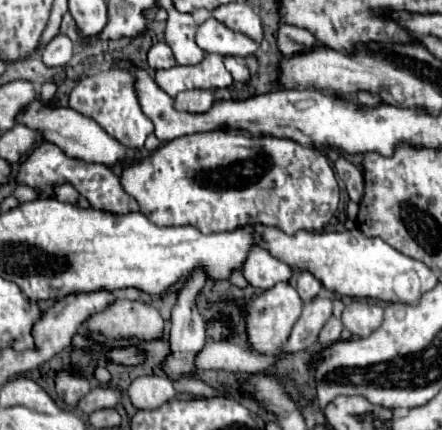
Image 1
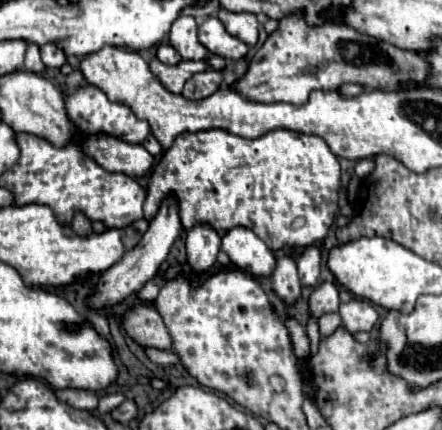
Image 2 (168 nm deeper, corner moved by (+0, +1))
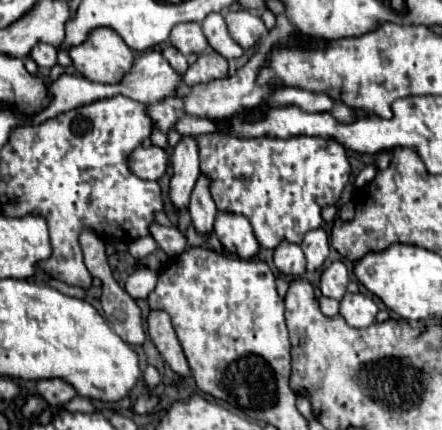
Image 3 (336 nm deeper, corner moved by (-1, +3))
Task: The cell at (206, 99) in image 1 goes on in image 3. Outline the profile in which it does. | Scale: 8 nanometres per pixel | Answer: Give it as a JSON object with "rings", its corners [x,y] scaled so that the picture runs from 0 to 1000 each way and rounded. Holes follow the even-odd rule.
{"rings":[[[473,121],[473,126],[455,126],[450,140],[428,153],[428,163],[414,177],[414,191],[437,205],[446,195],[464,195],[491,181],[509,181],[514,177],[514,140],[495,126],[495,121]]]}

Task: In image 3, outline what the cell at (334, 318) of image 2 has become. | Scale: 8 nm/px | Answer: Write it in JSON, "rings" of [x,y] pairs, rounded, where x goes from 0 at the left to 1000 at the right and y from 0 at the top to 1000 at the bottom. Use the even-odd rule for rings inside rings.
{"rings":[[[726,688],[722,712],[726,712],[726,726],[731,726],[740,740],[753,740],[753,735],[767,730],[767,702],[762,702],[762,698],[740,698],[740,693]]]}

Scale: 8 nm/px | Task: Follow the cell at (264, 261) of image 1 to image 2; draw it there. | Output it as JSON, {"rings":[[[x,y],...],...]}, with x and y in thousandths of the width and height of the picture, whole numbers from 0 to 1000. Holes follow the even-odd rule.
{"rings":[[[534,526],[502,549],[502,581],[520,595],[534,623],[557,628],[584,647],[611,642],[624,619],[624,600],[606,572],[552,526]]]}

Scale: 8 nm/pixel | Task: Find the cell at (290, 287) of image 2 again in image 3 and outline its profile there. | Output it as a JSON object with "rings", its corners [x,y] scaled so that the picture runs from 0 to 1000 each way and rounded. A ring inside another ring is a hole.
{"rings":[[[640,563],[622,577],[622,619],[631,637],[690,637],[690,595],[672,567]]]}

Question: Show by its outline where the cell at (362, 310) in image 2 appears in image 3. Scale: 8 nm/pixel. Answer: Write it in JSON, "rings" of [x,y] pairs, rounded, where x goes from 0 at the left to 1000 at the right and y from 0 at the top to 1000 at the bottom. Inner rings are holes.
{"rings":[[[781,684],[771,698],[767,730],[781,740],[781,749],[799,763],[830,763],[848,749],[853,735],[853,707],[826,688],[826,684]]]}

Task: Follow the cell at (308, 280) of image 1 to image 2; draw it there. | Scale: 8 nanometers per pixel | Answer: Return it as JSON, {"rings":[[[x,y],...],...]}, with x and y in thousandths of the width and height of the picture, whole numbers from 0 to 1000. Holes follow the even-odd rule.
{"rings":[[[697,572],[674,600],[674,637],[688,665],[715,665],[724,642],[724,609],[729,609],[729,586],[719,572]]]}

